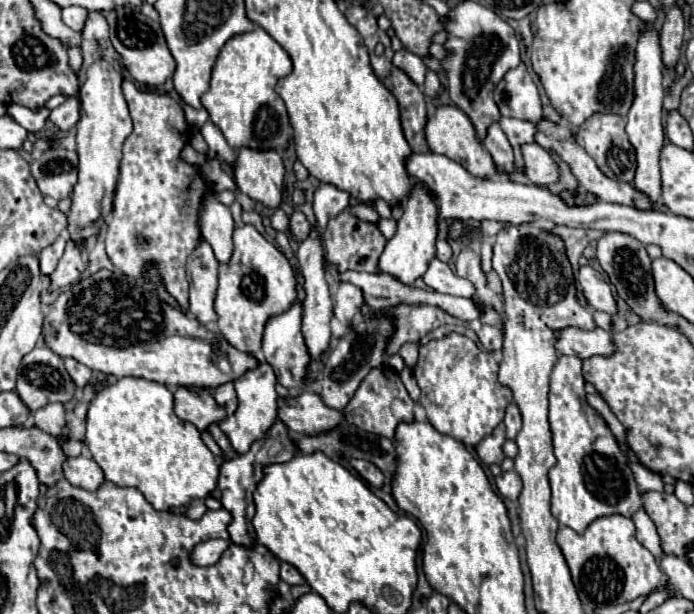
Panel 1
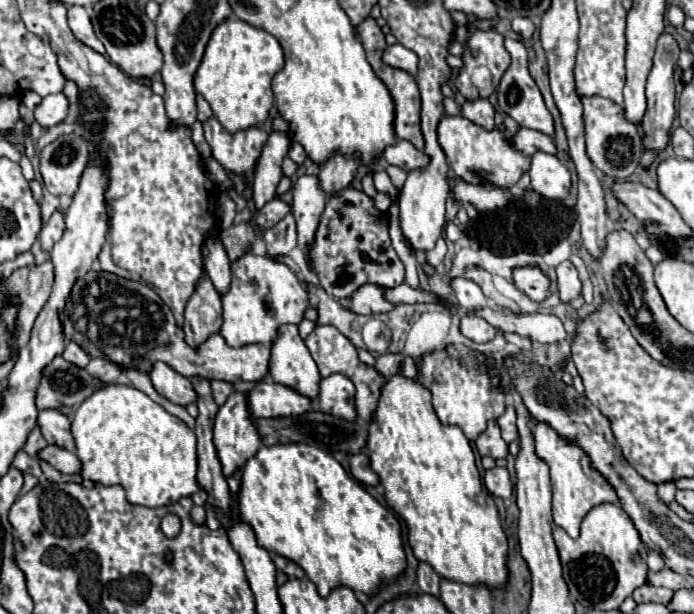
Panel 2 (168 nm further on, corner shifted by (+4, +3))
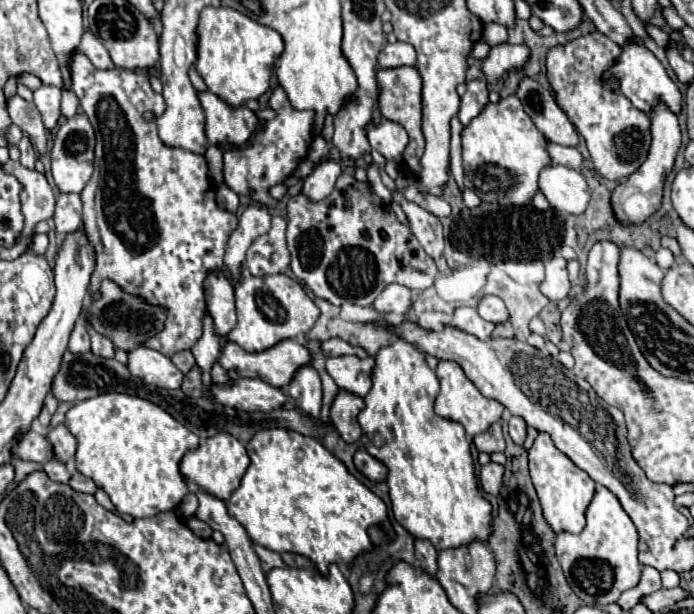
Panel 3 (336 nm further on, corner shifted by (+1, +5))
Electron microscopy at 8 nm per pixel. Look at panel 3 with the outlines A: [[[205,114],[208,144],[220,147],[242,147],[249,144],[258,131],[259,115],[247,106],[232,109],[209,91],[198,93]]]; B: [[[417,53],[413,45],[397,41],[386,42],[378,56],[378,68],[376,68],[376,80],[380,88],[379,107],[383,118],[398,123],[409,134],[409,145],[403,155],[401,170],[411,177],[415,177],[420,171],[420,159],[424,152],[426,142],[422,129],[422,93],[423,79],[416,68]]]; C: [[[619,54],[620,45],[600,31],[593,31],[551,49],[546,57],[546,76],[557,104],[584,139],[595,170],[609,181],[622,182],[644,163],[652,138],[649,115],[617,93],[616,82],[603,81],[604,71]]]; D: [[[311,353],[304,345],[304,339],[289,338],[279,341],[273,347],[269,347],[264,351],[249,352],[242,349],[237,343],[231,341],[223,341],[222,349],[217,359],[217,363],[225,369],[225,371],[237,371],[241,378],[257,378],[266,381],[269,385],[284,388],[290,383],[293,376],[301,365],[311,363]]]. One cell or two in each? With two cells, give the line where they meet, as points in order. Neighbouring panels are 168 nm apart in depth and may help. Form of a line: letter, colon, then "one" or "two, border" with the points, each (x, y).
A: one
B: two, border (415, 66), (404, 65), (393, 68), (378, 68)
C: one
D: one

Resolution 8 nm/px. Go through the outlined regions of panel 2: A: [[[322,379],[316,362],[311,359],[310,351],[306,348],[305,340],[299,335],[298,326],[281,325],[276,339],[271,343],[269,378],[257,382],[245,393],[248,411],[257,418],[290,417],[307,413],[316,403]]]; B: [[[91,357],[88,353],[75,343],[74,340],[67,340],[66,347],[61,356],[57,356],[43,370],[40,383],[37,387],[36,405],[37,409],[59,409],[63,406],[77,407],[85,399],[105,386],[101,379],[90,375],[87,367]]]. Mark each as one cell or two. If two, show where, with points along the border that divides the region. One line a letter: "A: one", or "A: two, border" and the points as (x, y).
A: two, border (269, 378), (293, 388), (314, 403)
B: two, border (61, 357), (73, 362), (84, 368)

